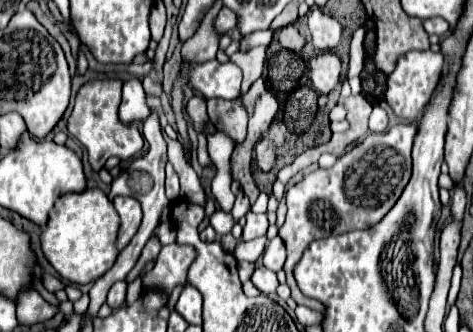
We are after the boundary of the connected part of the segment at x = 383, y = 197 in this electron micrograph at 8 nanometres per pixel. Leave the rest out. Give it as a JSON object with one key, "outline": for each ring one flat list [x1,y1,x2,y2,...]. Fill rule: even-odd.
{"outline":[[417,121,399,123,387,133,369,133,353,151,339,157,331,169,317,169,309,173,303,181,287,189,287,219,279,229,279,235,287,247,287,285,291,287,291,297,297,301,297,305,307,305,321,313,325,311,325,305,321,305,317,299,305,297,301,289,297,289,293,265,297,265,297,261,301,259,303,249,307,249,309,243,315,239,373,227,387,215,387,211,397,203,405,185,409,183,411,149,415,135]]}

